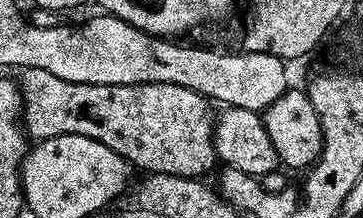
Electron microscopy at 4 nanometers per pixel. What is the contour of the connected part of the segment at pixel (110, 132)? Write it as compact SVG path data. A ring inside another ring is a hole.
M23 69L21 75L23 75L21 121L32 138L42 139L70 133L92 137L97 139L97 143L105 143L105 147L117 151L117 155L125 158L128 165L136 170L143 169L142 171L147 173L199 179L207 175L203 173L209 172L217 165L212 102L197 91L189 91L189 87L177 87L173 83L132 85L69 83L65 79L57 79L57 75L49 75L49 71L40 69Z

